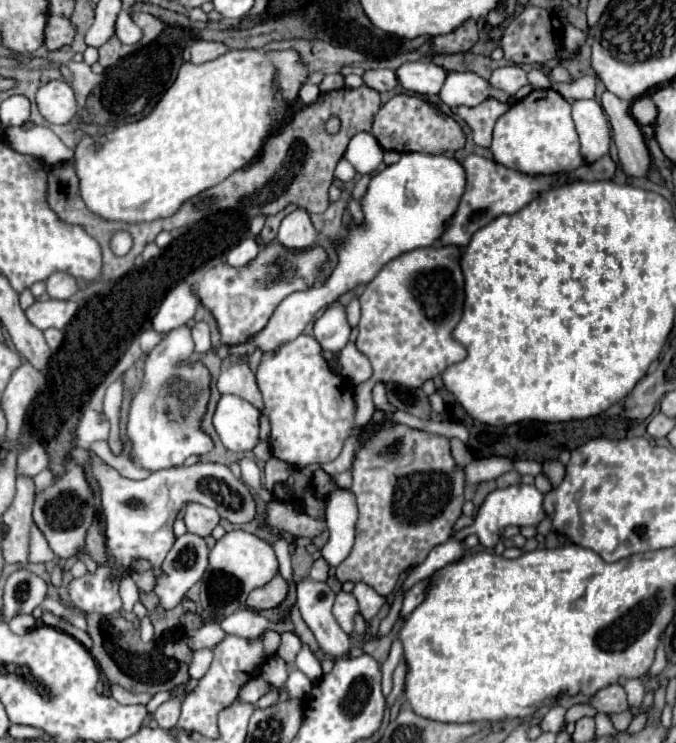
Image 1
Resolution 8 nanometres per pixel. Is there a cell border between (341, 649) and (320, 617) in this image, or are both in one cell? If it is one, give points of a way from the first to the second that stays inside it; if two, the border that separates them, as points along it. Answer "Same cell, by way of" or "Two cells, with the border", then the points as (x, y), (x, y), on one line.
Same cell, by way of (332, 632)

